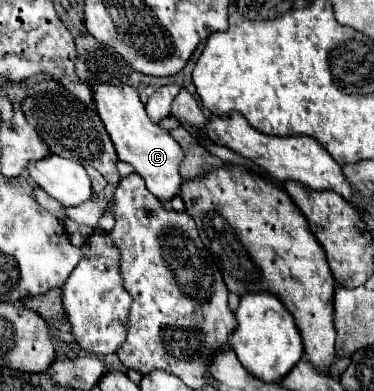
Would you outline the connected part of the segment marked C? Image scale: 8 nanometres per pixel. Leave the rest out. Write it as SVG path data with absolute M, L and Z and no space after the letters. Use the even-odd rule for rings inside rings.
M92 84L92 100L98 110L98 116L102 118L114 146L118 152L118 158L122 162L128 162L134 166L134 172L138 172L146 180L146 188L158 196L158 200L168 202L172 196L178 194L182 186L180 178L180 164L182 164L182 148L178 142L160 128L156 122L152 122L146 114L144 104L140 102L140 96L136 88L122 84L122 86L112 86L112 84Z

